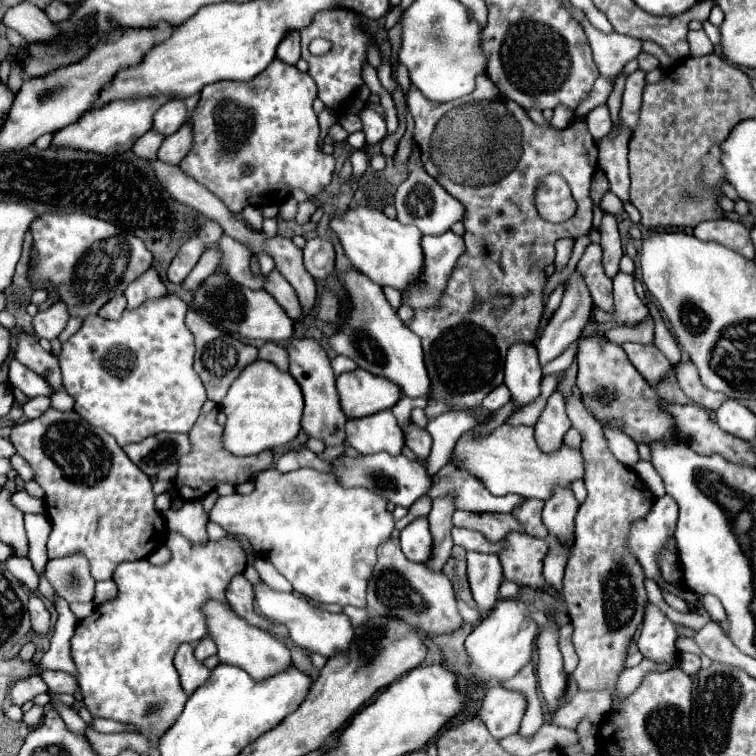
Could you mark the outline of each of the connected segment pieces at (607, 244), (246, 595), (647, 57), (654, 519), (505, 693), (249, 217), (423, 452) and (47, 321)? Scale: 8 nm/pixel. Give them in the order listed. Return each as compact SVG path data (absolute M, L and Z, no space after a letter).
M603 214L603 224L601 224L601 248L603 248L603 268L609 278L613 278L619 272L619 260L623 256L621 242L619 242L619 232L617 232L617 222L615 216Z
M243 574L233 576L233 580L227 586L225 596L227 596L227 602L233 606L233 610L239 616L249 620L249 624L255 624L255 626L269 632L269 628L271 628L269 620L265 620L263 616L257 616L253 610L253 602L255 602L253 600L253 588L251 588L251 582L247 582L247 578Z
M641 52L641 54L639 54L639 68L645 70L645 72L651 72L651 70L659 68L659 60L657 60L655 56L651 56L651 54Z
M671 496L657 498L649 514L641 520L635 520L627 534L627 548L643 566L645 576L659 582L661 572L657 566L657 554L663 550L663 544L675 532L675 520L679 516L675 500Z
M501 686L489 688L481 700L479 718L487 724L489 732L501 740L505 736L517 734L521 720L527 710L527 698L519 690L507 690Z
M247 206L242 213L244 221L254 230L262 230L263 217L260 209L257 206Z
M411 424L411 428L407 428L405 442L415 452L417 460L425 460L429 456L429 452L431 452L431 436L429 436L429 432L421 430L415 424Z
M57 302L53 306L49 306L43 312L37 312L37 316L33 318L33 330L37 338L47 338L47 340L55 340L65 324L67 324L69 316L67 316L67 306L63 302Z

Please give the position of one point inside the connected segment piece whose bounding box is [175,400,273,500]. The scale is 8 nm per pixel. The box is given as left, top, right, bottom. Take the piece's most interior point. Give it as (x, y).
(206, 465)

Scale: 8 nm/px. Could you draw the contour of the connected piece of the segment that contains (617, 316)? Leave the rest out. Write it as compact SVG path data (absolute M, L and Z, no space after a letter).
M619 272L613 278L613 296L615 296L615 312L607 314L599 308L593 310L593 320L597 324L605 322L623 322L623 324L639 324L647 318L649 310L635 294L635 276Z

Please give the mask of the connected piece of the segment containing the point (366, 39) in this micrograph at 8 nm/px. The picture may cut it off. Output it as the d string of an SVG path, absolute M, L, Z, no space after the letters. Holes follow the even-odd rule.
M347 8L321 12L309 28L301 30L301 58L309 64L309 74L319 86L319 98L325 104L325 108L339 112L345 108L345 104L351 102L351 98L357 96L359 88L363 86L363 64L367 62L367 48L371 44L375 44L375 38L359 28L357 14ZM313 38L327 38L333 44L333 48L323 56L313 56L307 50Z

